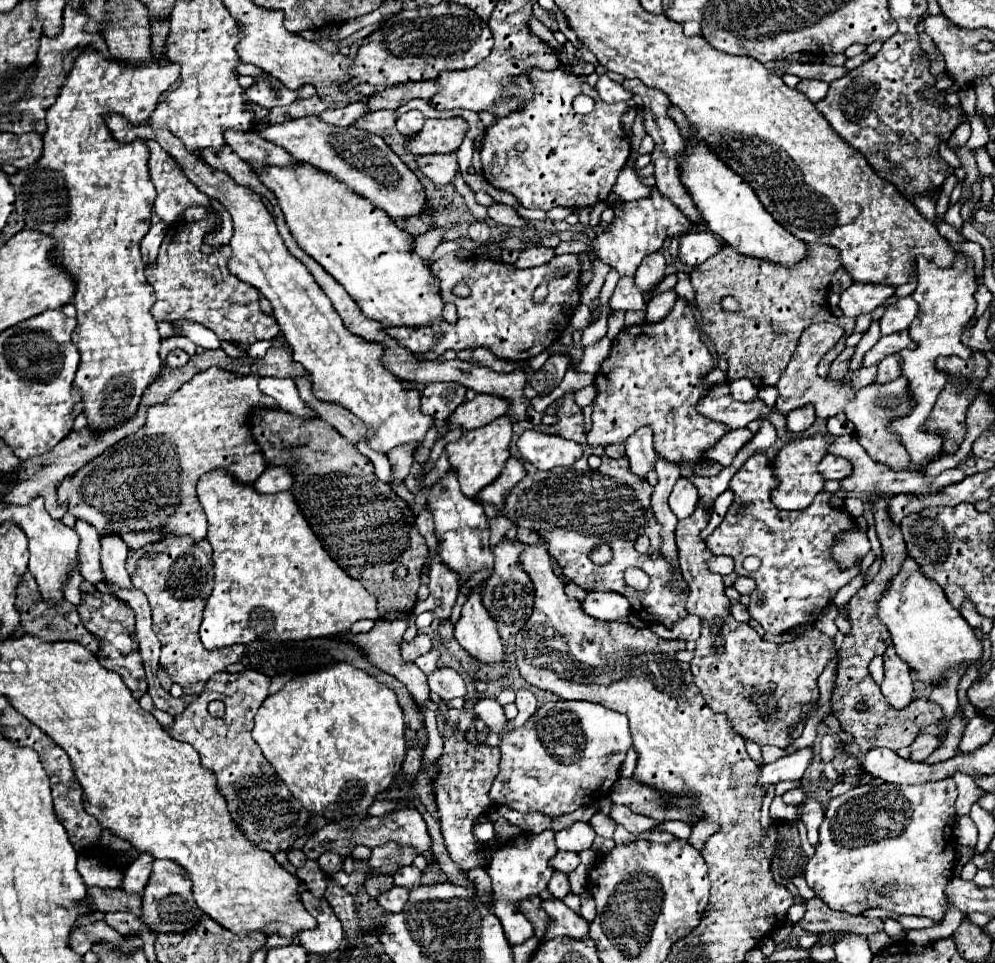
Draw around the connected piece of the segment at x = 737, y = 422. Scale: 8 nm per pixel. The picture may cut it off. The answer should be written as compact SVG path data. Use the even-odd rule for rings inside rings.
M727 383L714 384L710 393L698 403L698 411L714 421L720 421L728 425L730 429L740 429L746 427L750 421L756 419L770 419L774 413L772 407L768 407L760 397L740 403L730 395Z

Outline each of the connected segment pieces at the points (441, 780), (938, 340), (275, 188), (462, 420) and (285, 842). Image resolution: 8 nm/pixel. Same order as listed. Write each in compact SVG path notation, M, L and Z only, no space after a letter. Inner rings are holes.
M450 729L444 735L444 753L438 763L440 771L434 781L434 791L446 847L458 865L478 865L478 841L472 835L472 827L476 819L488 817L492 807L488 791L498 775L500 749L488 745L472 745L464 739L464 729Z
M956 251L954 263L946 269L940 269L934 263L930 263L928 259L924 259L922 255L918 255L916 271L918 271L918 287L912 293L912 299L920 305L920 311L908 331L910 331L910 337L918 343L918 347L914 351L910 351L910 349L900 351L902 359L904 359L902 375L910 381L910 393L916 401L916 407L912 409L910 415L892 421L890 431L902 437L902 443L904 443L906 451L910 453L912 461L922 463L922 461L926 461L926 457L938 457L940 449L942 449L940 435L920 431L920 427L926 423L926 419L936 403L936 397L948 383L948 375L938 371L934 367L934 361L940 355L958 355L958 357L972 355L970 347L964 347L960 343L960 335L962 335L962 327L972 319L972 315L976 311L974 293L978 289L978 283L976 283L976 273L974 273L974 261L970 257L966 257L962 251Z
M298 163L296 167L288 169L276 165L260 167L256 169L256 175L262 185L276 195L286 225L298 247L320 263L348 291L366 317L376 319L382 325L424 325L442 317L444 303L438 295L438 279L432 275L430 267L412 253L412 235L402 231L382 209L372 207L368 199L362 199L356 191L350 191L346 183L336 181L334 175L314 165Z
M476 395L472 401L462 403L458 411L448 419L448 427L438 431L438 439L446 435L448 429L478 429L488 425L490 421L502 417L508 409L508 403L494 395Z
M244 669L240 673L218 673L212 675L202 691L164 731L178 741L190 743L202 759L202 765L216 775L218 793L226 799L230 817L242 829L244 837L252 845L276 855L288 851L298 837L304 835L306 825L312 819L302 803L294 801L286 783L280 781L272 765L262 755L260 747L252 739L252 719L262 701L268 697L270 679L264 673ZM220 699L226 705L226 715L216 719L206 707L210 701Z

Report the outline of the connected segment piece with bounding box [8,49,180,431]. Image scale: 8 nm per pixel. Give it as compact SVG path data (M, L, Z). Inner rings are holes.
M86 49L74 63L74 69L68 73L68 77L64 79L62 87L60 87L60 93L58 93L58 99L56 103L48 109L46 113L46 133L44 133L44 151L42 151L42 157L32 163L30 167L10 175L10 185L14 187L16 191L16 211L20 217L24 217L26 221L26 227L28 229L34 229L34 231L40 231L40 233L52 233L56 237L56 249L54 249L54 259L56 263L60 263L62 269L66 269L74 281L76 281L76 295L72 299L72 303L76 305L76 319L78 319L78 325L72 333L72 343L78 347L80 351L80 367L76 371L76 379L74 379L74 387L78 391L82 391L82 403L84 403L84 413L88 415L88 425L94 429L94 431L106 431L108 427L114 427L118 423L122 423L122 419L130 419L138 405L140 405L140 399L144 395L144 391L150 387L150 383L154 383L154 379L158 377L160 369L162 369L162 361L158 357L158 349L160 349L160 335L158 335L158 323L154 321L150 309L154 305L154 287L150 287L150 283L146 281L144 277L144 261L140 257L140 241L142 237L146 235L146 231L150 229L150 215L152 215L152 207L154 207L154 199L156 199L156 189L150 181L150 175L148 175L148 147L144 145L144 141L136 139L134 143L118 143L112 133L108 131L106 123L104 123L104 117L102 113L108 113L108 111L114 111L114 113L120 113L122 117L126 117L130 123L146 123L146 119L152 115L154 107L158 105L158 97L170 89L170 85L180 77L180 67L174 65L174 63L166 63L166 65L160 65L156 59L144 67L132 67L128 63L118 63L118 61L108 61L104 59L96 49Z

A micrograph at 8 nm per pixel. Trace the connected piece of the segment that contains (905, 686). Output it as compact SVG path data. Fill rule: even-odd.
M888 647L882 657L884 657L884 681L880 685L882 695L894 709L904 709L906 703L912 701L910 669L896 655L894 647Z

